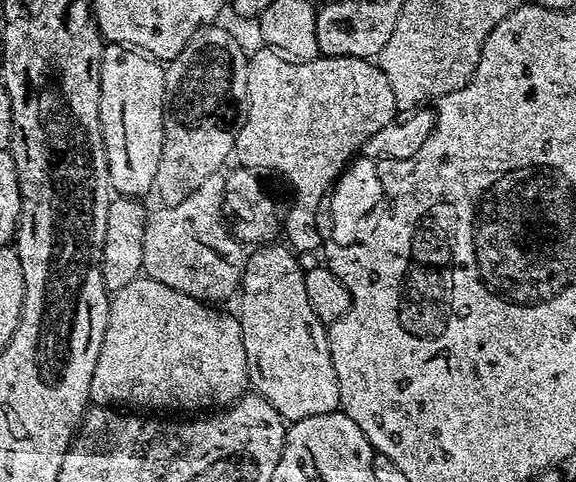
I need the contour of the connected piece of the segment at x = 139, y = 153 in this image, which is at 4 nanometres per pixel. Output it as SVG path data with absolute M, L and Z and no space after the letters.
M104 45L99 65L99 123L116 195L139 198L152 193L157 164L161 164L166 79L164 67L142 50Z

